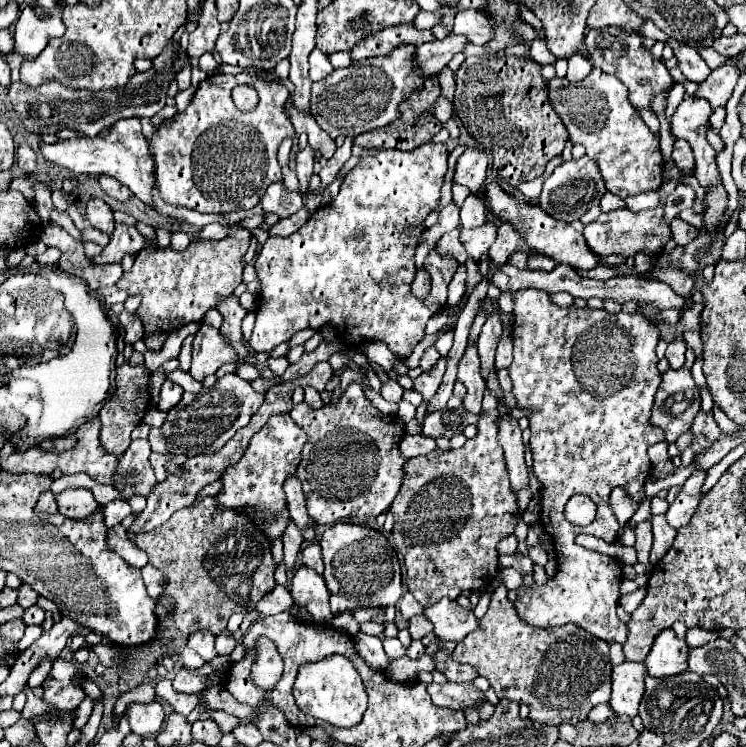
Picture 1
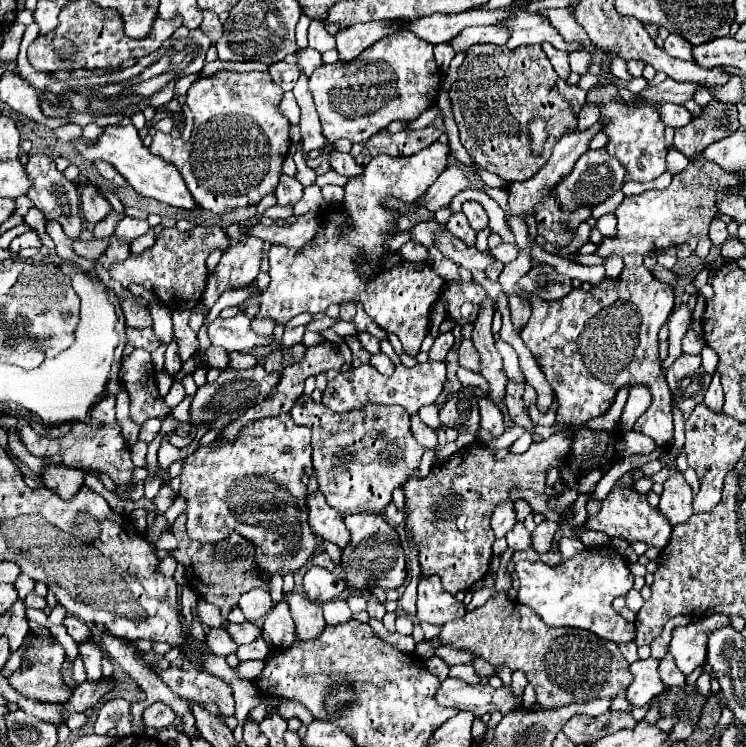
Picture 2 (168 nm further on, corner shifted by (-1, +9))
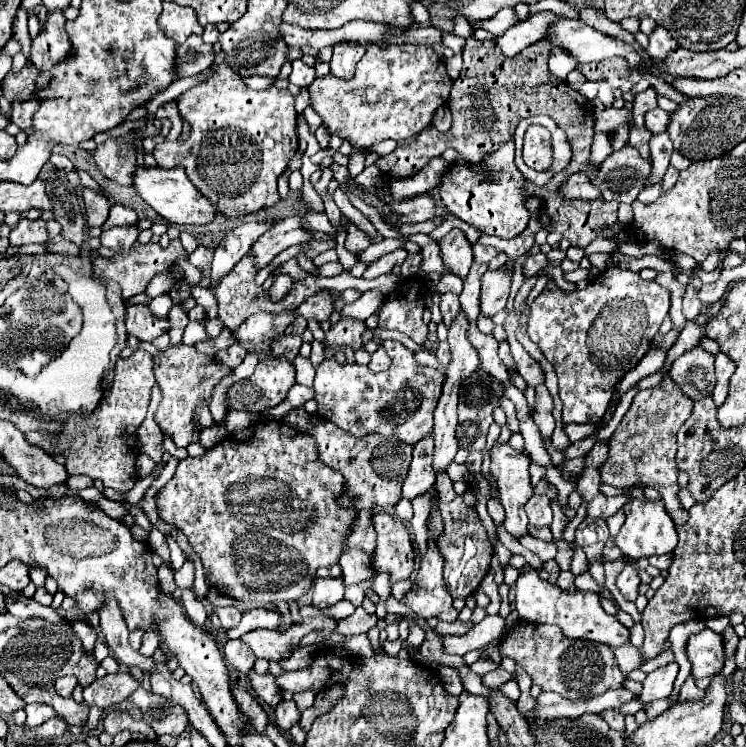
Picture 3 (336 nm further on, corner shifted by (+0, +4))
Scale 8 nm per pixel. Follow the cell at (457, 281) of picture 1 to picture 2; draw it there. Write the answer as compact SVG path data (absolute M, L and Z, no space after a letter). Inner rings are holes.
M432 220L432 222L420 222L412 226L412 240L424 244L424 246L434 246L434 234L440 234L444 230L444 224Z

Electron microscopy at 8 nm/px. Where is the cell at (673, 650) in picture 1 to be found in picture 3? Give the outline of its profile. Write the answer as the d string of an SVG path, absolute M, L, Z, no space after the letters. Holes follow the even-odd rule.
M705 629L699 635L693 635L687 643L687 653L691 659L691 673L695 679L713 677L721 673L725 657L721 634Z

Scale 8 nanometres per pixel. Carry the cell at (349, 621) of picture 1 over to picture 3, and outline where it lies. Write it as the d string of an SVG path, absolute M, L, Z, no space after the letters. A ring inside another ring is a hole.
M325 617L305 619L305 623L293 625L285 633L277 633L277 631L269 631L269 629L249 631L241 637L241 641L249 645L249 649L257 655L257 659L283 661L283 659L289 659L293 655L293 651L299 647L299 641L305 633L309 633L313 629L333 627L335 623L337 623L335 619L325 619Z

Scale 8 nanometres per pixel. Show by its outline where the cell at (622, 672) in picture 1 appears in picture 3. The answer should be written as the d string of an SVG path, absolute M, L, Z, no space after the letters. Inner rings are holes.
M667 663L665 667L659 667L659 669L651 671L647 675L647 679L643 681L643 691L641 691L639 699L643 703L651 703L655 699L667 699L673 691L677 671L679 671L677 663Z

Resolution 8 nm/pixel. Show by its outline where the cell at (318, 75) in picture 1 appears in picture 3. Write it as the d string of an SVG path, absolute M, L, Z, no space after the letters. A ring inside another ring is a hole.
M297 59L293 63L293 71L291 71L291 75L289 75L287 81L291 85L297 85L297 87L307 87L307 85L313 83L313 79L315 79L315 69L309 67L309 65L305 65L301 59Z

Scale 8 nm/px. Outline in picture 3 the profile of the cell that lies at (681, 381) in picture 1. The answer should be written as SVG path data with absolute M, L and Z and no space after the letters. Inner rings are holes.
M701 345L687 351L673 361L669 375L675 383L689 395L689 399L699 399L701 395L711 395L717 379L713 371L715 355L707 353Z

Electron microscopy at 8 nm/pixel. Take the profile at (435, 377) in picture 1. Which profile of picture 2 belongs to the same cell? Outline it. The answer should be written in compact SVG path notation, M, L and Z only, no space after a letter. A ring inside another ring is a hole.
M424 362L416 364L414 368L406 368L400 364L395 367L394 374L390 378L382 376L372 364L362 364L358 368L340 372L336 378L328 380L322 402L334 412L348 412L354 408L362 408L370 400L376 404L400 404L406 406L408 414L416 414L422 406L432 404L440 396L444 380L446 380L444 362Z

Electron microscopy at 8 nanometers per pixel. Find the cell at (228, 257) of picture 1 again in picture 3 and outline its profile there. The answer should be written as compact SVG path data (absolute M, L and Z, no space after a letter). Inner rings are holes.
M179 239L171 241L171 245L167 249L163 249L159 243L147 243L147 245L135 243L129 251L123 251L119 255L111 257L111 259L95 257L93 259L93 273L95 273L95 277L99 277L103 281L115 281L115 283L119 283L122 296L125 299L129 299L129 297L143 293L155 273L167 271L169 267L175 265L177 259L183 259L183 257L187 257L187 253L183 251Z

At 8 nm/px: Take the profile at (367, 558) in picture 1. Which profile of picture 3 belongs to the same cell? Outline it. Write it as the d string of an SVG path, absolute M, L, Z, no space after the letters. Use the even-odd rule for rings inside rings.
M375 513L373 525L377 531L375 571L389 573L393 583L411 577L415 569L415 549L407 525L389 513Z

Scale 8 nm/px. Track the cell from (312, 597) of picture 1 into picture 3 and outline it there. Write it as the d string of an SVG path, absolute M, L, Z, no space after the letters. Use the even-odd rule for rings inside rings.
M315 579L313 583L313 605L319 609L333 607L339 603L345 595L345 585L343 579Z

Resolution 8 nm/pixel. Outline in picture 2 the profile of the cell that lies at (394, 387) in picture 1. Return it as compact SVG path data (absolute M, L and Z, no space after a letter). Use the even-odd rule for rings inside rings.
M376 354L376 356L370 356L370 364L384 376L392 376L394 374L394 364L390 362L388 356L384 354Z

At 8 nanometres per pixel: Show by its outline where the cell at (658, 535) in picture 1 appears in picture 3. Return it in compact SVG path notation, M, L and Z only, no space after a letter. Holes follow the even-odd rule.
M665 375L663 385L639 391L631 403L631 409L625 413L623 421L615 429L613 437L607 441L609 455L599 467L601 481L613 487L653 487L661 493L665 509L671 515L675 525L685 525L687 511L679 505L677 493L677 431L689 417L693 401L679 389L679 385Z

